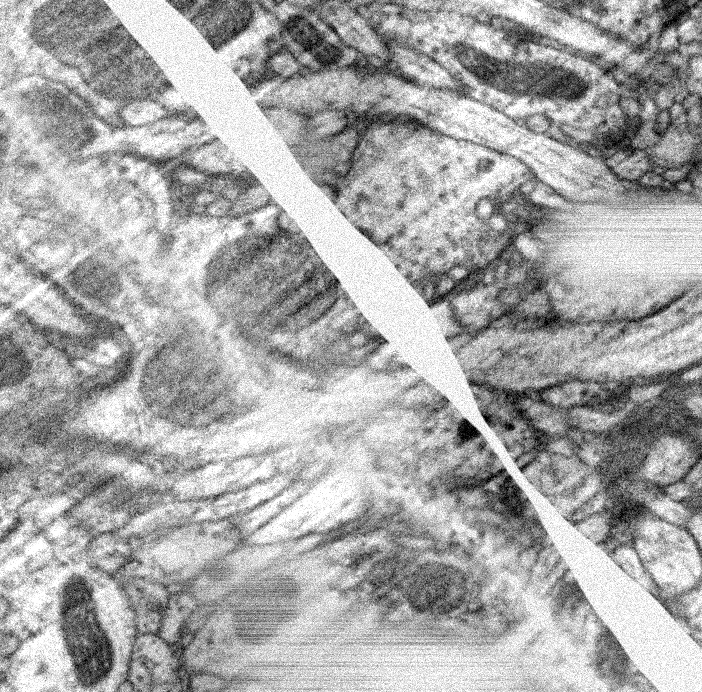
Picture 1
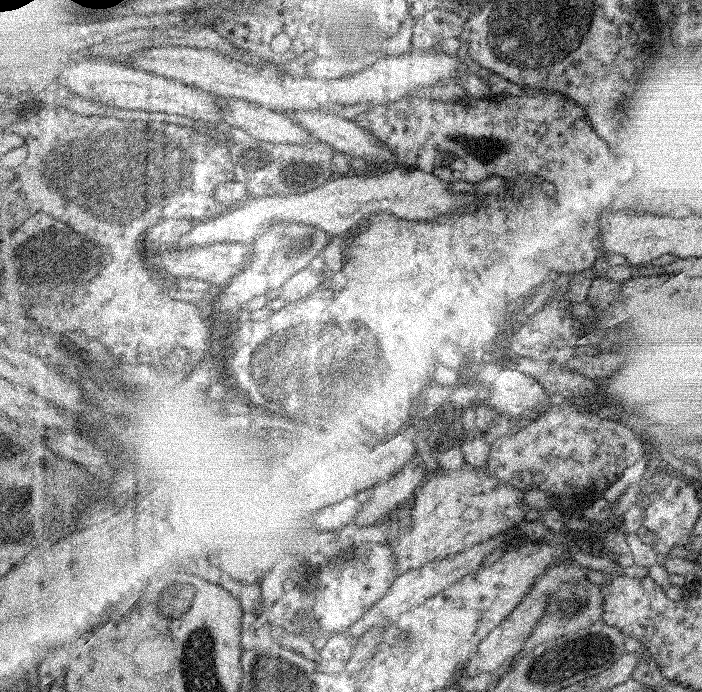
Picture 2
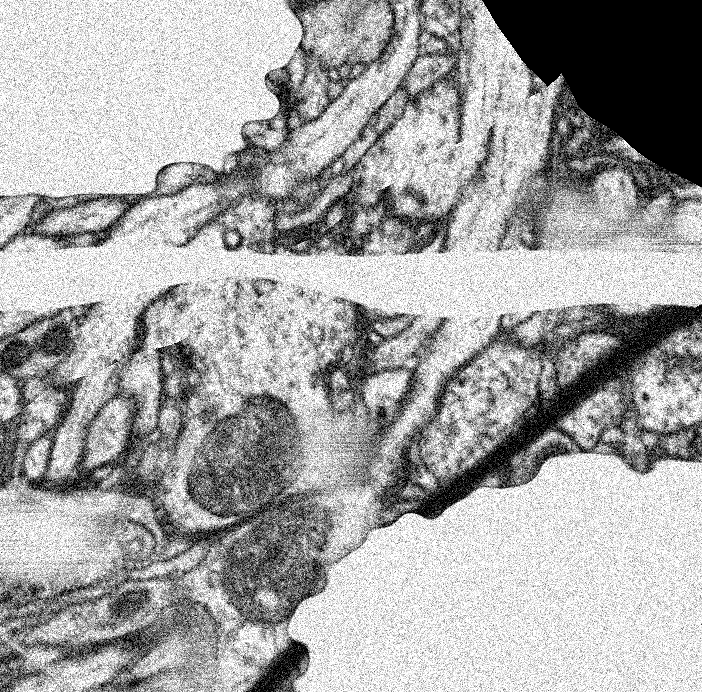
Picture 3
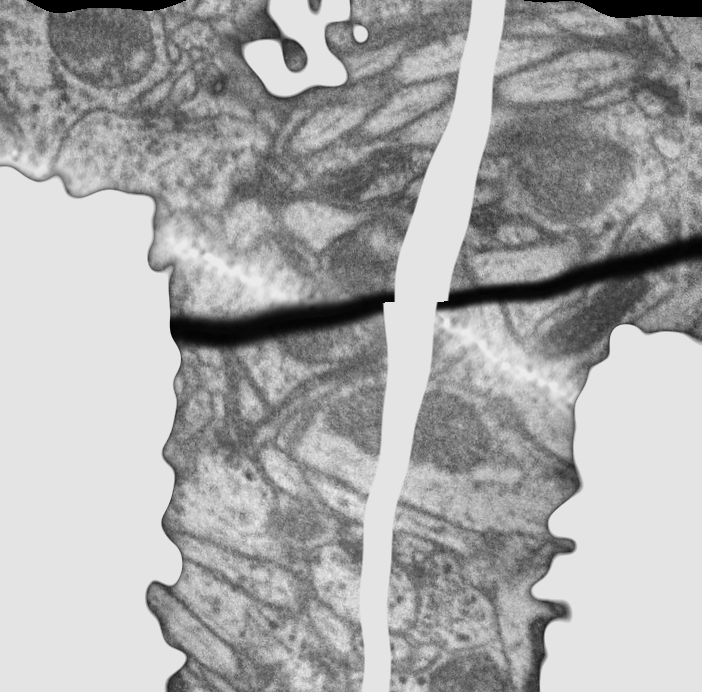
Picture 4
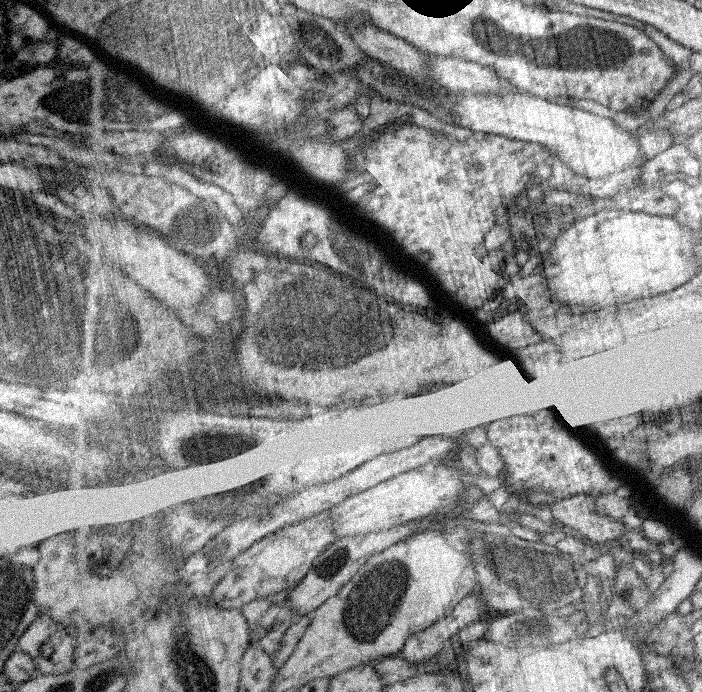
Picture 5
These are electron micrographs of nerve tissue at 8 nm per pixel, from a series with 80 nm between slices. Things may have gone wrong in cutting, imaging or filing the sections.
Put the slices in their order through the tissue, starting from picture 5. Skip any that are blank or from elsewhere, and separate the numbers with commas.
5, 1, 3, 2, 4

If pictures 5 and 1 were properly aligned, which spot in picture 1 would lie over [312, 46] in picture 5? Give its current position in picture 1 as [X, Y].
[308, 46]

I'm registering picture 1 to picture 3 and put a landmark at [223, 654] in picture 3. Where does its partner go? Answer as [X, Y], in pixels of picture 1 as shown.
[96, 387]

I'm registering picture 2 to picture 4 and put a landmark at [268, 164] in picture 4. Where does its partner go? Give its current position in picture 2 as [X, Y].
[381, 145]

